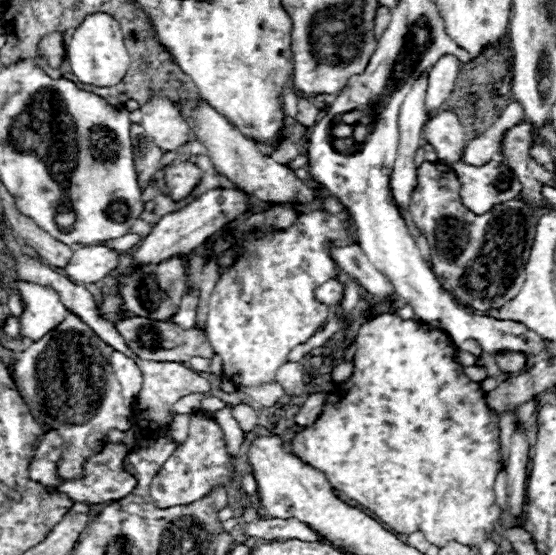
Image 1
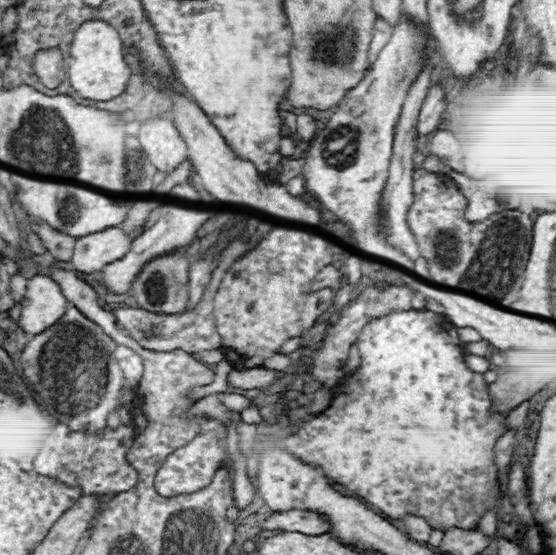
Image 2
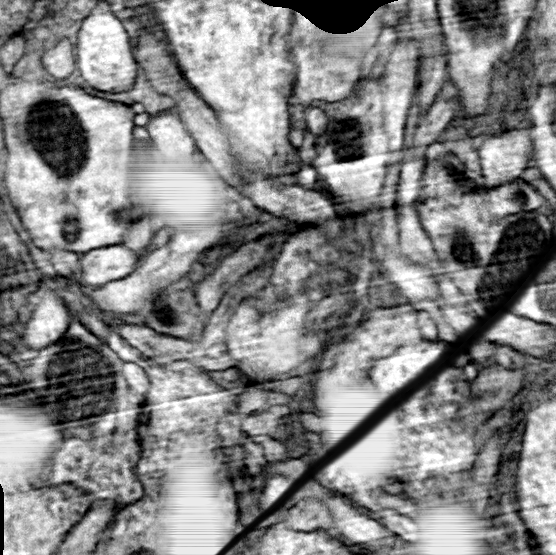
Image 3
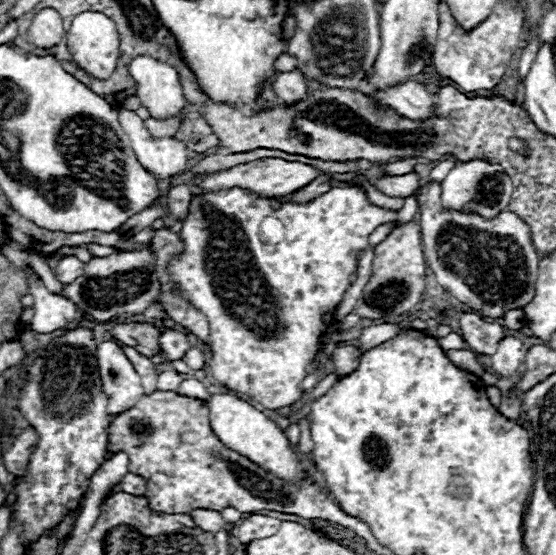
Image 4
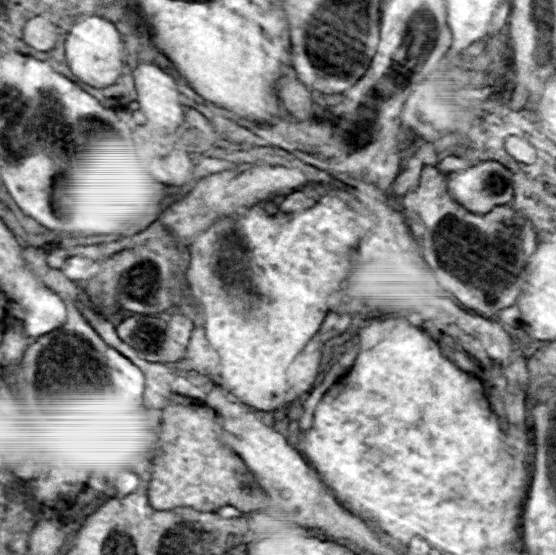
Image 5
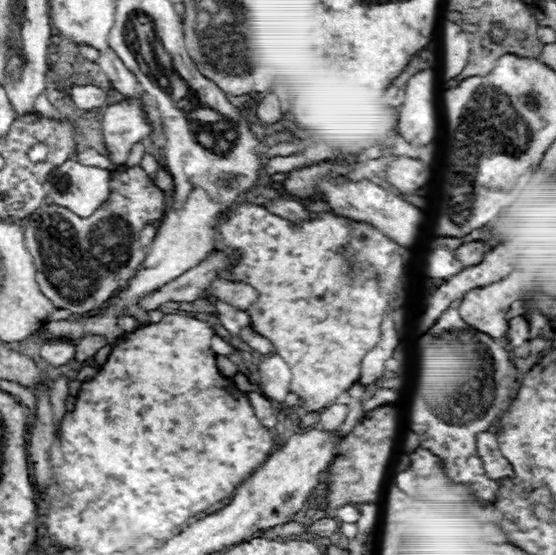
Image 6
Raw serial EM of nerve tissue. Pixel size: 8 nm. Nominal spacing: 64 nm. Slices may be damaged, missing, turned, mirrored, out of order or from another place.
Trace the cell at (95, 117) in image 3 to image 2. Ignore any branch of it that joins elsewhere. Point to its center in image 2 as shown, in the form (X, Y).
(60, 167)

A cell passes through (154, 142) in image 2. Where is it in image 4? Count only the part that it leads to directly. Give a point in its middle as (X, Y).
(158, 87)

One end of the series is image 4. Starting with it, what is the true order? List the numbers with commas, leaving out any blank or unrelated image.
4, 5, 6, 1, 2, 3

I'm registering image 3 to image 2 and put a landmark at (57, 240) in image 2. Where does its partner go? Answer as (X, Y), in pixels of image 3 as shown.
(58, 253)

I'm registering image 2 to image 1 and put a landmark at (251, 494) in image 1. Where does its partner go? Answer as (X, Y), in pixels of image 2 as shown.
(253, 487)

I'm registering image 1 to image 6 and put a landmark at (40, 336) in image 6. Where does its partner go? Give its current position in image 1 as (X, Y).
(521, 336)

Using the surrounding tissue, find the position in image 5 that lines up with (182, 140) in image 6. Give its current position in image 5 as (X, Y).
(384, 139)

